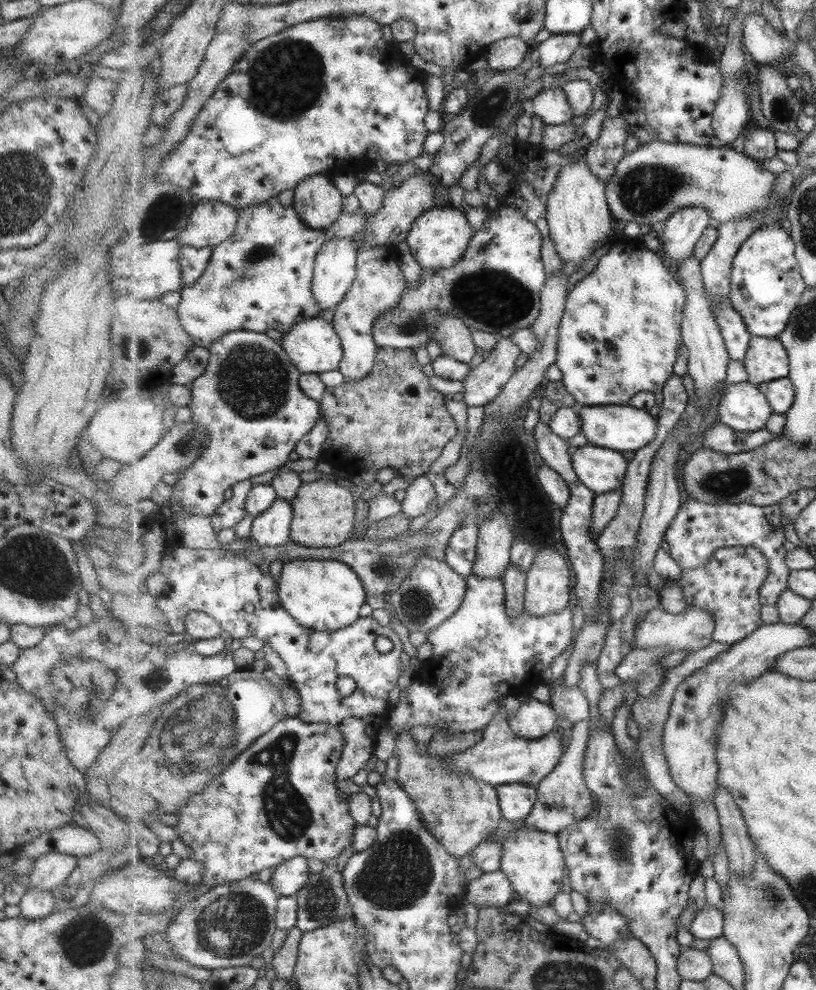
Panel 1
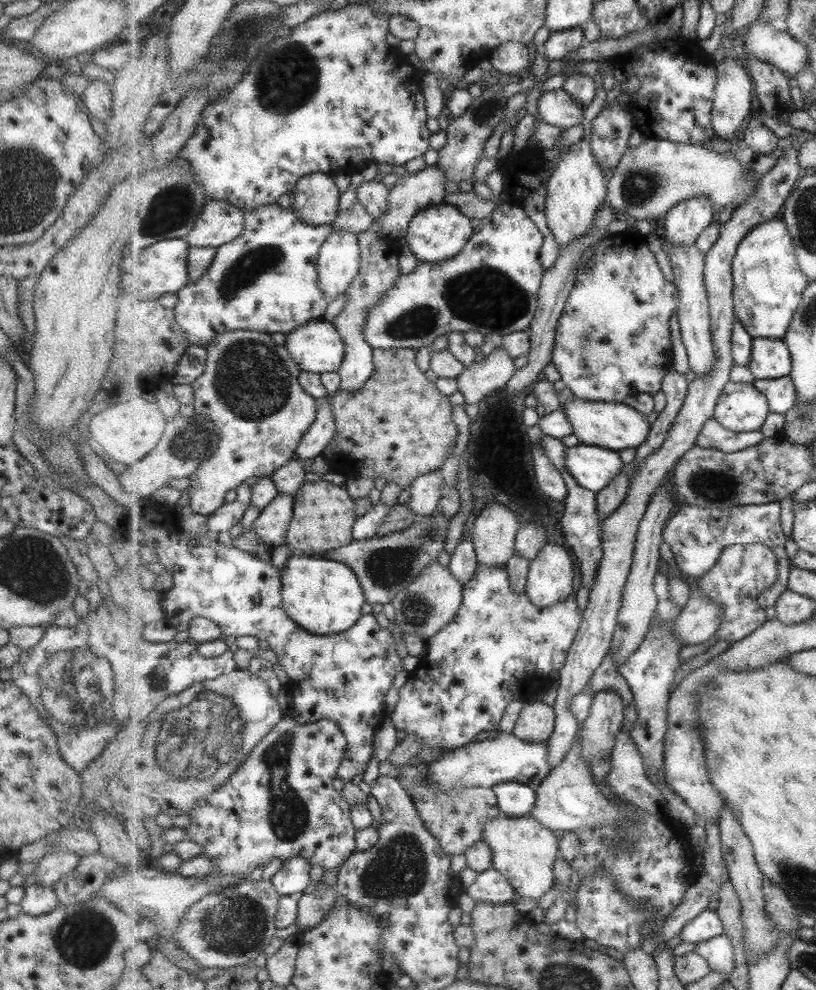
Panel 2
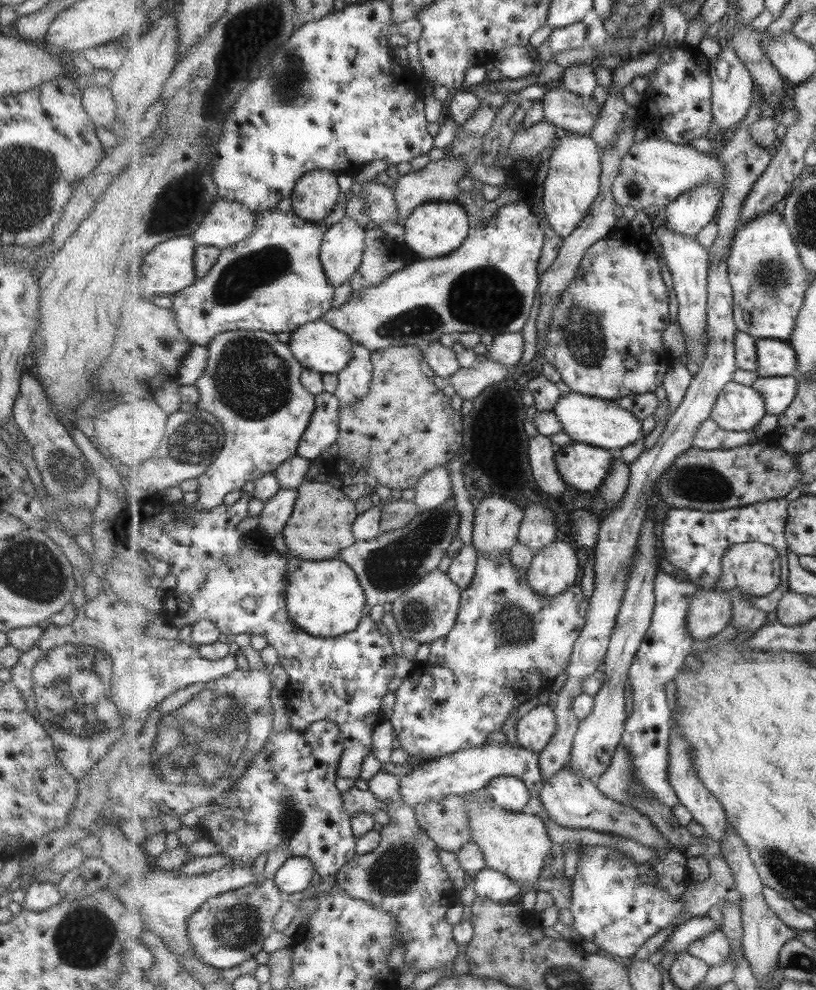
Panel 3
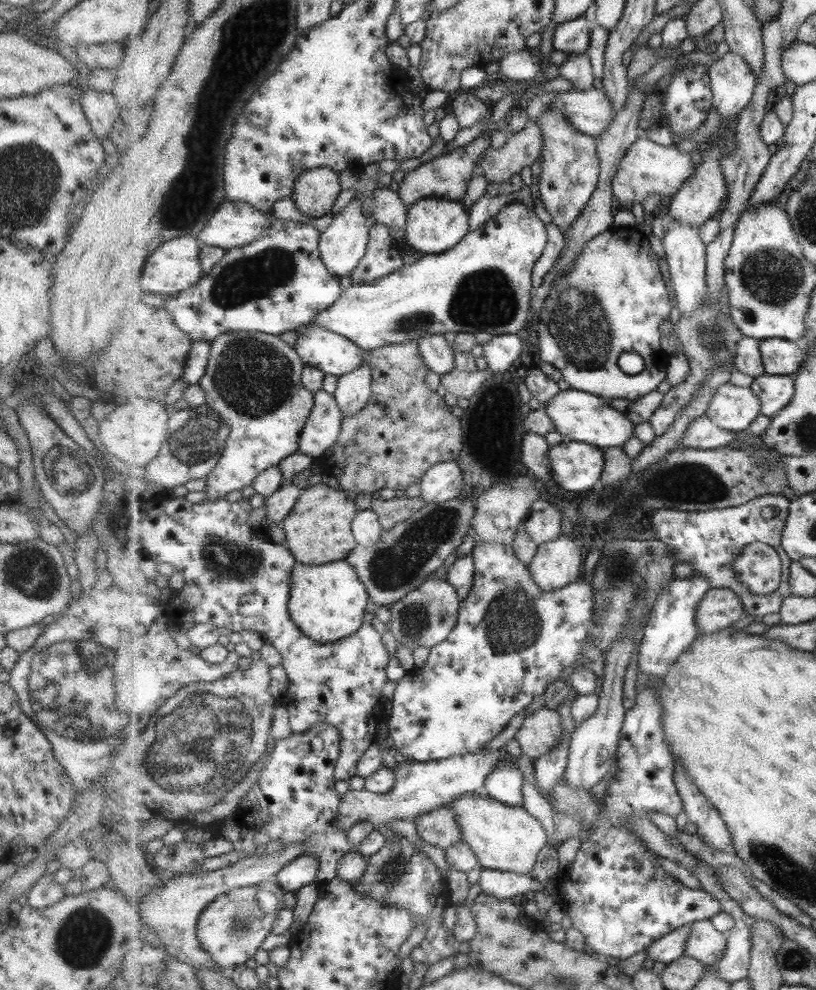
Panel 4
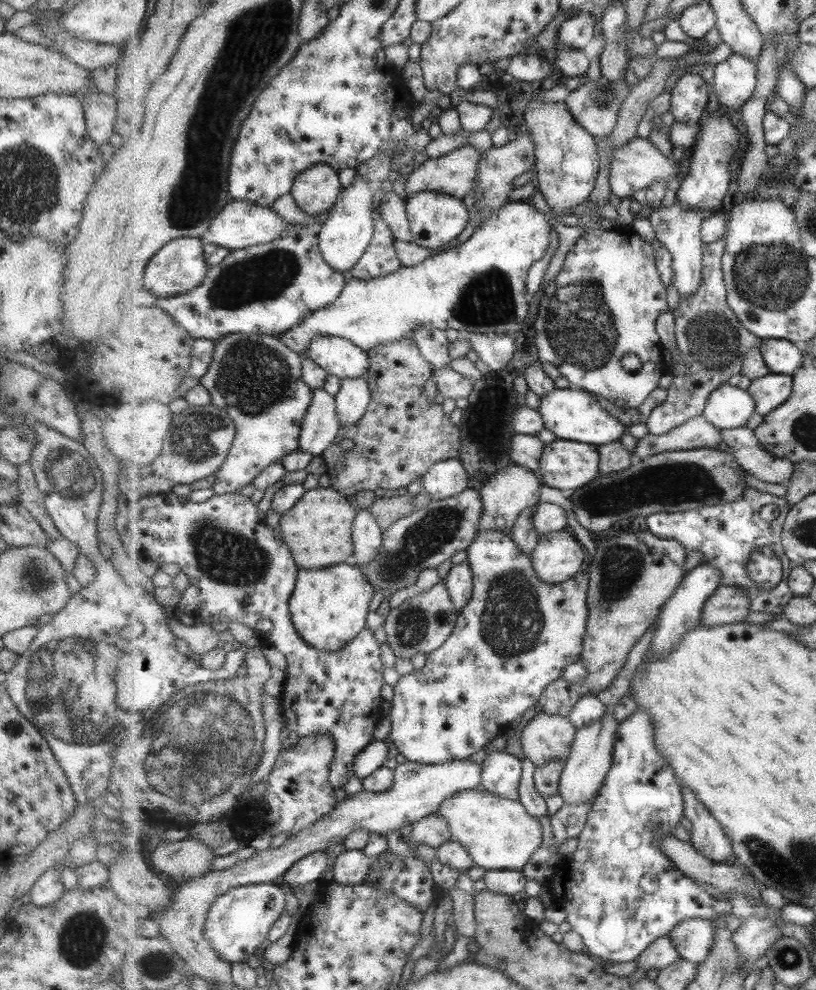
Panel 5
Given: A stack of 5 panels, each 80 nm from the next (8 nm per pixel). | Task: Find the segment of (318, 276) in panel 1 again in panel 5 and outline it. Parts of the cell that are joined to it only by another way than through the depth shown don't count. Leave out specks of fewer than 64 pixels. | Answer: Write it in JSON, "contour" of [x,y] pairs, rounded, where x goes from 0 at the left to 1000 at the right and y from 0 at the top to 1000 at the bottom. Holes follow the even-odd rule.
{"contour":[[[436,177],[404,212],[403,220],[397,224],[390,239],[398,263],[409,272],[418,275],[431,273],[451,253],[461,233],[463,214],[457,213],[457,202],[463,202],[463,197],[463,186],[455,186],[445,178]]]}

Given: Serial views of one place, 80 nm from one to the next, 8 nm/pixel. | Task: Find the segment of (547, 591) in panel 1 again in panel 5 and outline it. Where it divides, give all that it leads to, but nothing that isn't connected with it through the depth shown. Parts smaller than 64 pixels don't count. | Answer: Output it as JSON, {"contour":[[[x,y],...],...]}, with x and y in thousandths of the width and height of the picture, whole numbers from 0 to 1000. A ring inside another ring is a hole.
{"contour":[[[692,535],[675,537],[662,543],[652,560],[658,582],[668,588],[683,592],[702,586],[719,569],[719,559],[702,539]]]}

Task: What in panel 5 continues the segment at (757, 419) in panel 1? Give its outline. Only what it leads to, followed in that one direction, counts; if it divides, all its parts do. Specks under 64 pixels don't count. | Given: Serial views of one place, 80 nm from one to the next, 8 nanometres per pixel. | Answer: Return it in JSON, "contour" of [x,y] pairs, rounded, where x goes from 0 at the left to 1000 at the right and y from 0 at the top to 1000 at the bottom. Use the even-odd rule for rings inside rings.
{"contour":[[[895,387],[873,396],[860,418],[881,433],[913,431],[926,416],[922,397]]]}

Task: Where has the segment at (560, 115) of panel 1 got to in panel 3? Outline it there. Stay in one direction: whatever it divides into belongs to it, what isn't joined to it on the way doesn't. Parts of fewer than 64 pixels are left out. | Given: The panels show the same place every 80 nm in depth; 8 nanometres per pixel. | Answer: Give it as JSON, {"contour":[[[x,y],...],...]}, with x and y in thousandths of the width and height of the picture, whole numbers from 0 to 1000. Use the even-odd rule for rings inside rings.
{"contour":[[[690,88],[670,93],[664,106],[667,122],[712,136],[725,135],[738,111],[729,97],[717,99]]]}

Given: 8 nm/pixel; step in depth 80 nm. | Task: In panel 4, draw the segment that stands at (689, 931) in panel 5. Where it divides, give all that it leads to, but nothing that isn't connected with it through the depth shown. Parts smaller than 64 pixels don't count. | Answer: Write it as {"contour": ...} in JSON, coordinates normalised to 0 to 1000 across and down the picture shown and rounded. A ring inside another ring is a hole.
{"contour":[[[855,929],[848,932],[839,964],[864,975],[873,975],[888,966],[891,957],[891,942],[881,941],[871,929]]]}

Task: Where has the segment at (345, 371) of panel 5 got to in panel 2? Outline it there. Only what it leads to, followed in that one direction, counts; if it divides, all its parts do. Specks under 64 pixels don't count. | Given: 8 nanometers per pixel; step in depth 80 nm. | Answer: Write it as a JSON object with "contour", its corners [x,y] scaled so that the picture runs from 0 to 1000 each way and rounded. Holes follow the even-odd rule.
{"contour":[[[396,321],[350,338],[349,349],[371,375],[390,379],[414,376],[423,365],[424,347],[418,336]]]}

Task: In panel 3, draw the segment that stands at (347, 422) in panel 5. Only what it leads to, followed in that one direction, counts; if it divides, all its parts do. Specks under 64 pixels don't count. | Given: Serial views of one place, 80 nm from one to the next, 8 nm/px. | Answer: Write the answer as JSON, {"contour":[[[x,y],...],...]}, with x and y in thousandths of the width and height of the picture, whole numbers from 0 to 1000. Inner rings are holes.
{"contour":[[[435,343],[431,344],[434,345],[435,362],[420,376],[417,376],[417,385],[411,395],[417,406],[423,409],[434,408],[434,406],[449,402],[455,395],[458,383],[457,356]]]}

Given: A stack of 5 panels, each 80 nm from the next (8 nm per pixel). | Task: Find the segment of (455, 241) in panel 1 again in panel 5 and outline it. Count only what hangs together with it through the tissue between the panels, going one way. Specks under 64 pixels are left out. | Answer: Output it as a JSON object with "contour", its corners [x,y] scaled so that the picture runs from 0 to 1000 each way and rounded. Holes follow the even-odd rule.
{"contour":[[[511,194],[498,200],[498,213],[502,222],[507,242],[511,247],[536,253],[553,242],[558,242],[575,226],[576,210],[570,208],[567,201],[538,194]]]}

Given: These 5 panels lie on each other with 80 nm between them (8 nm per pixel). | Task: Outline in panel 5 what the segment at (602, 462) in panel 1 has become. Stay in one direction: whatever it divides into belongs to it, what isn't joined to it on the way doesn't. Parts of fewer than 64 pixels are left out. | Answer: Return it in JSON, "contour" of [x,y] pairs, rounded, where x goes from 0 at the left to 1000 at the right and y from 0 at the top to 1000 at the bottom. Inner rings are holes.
{"contour":[[[681,442],[669,448],[662,466],[662,479],[665,489],[684,493],[691,498],[696,494],[705,496],[706,493],[716,492],[735,480],[735,457],[733,451],[728,448]]]}

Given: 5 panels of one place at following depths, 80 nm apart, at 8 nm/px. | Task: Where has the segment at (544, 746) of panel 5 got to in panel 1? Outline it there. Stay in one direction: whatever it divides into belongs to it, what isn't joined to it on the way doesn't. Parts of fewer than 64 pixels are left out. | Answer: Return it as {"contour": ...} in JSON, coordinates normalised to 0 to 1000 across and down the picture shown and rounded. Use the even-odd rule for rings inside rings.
{"contour":[[[641,704],[641,710],[625,728],[634,743],[648,747],[665,746],[684,735],[684,721],[674,710]]]}

